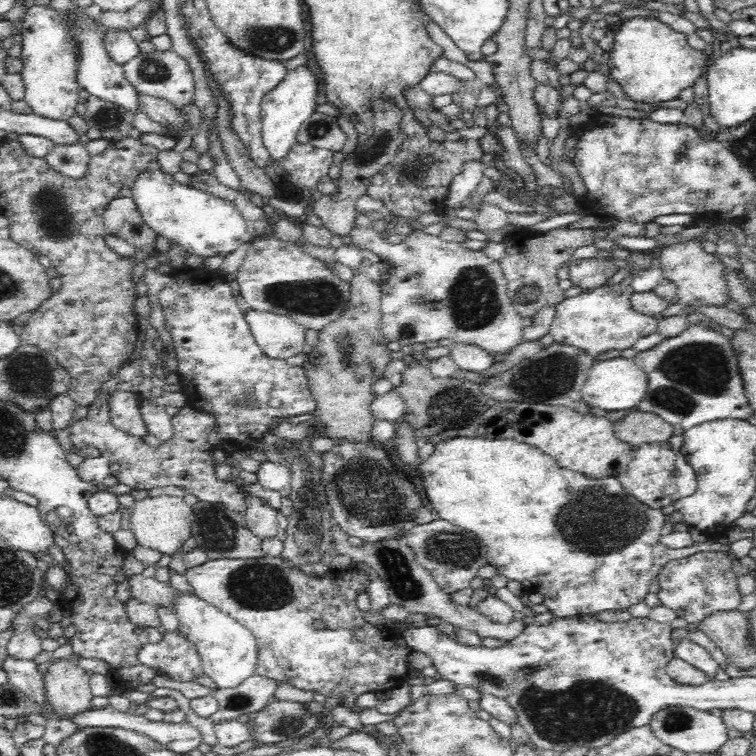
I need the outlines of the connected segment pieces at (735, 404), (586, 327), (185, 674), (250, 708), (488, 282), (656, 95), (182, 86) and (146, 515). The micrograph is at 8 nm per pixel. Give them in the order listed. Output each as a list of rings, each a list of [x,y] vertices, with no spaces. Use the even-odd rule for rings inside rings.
[[[701,317],[691,318],[678,336],[664,339],[634,359],[649,378],[647,393],[636,409],[658,415],[672,426],[674,435],[683,435],[704,423],[726,419],[746,421],[753,415],[731,338],[704,326]]]
[[[621,281],[565,298],[557,304],[556,316],[548,333],[554,343],[584,351],[590,359],[598,362],[595,361],[598,360],[598,356],[604,356],[610,350],[625,351],[632,348],[640,338],[646,338],[657,332],[660,320],[682,312],[683,306],[674,302],[657,316],[646,316],[646,313],[633,308],[631,298],[634,292],[632,285],[622,284]]]
[[[176,631],[163,635],[160,642],[146,646],[140,652],[140,659],[152,668],[164,669],[167,677],[176,680],[190,680],[194,672],[203,671],[194,643],[182,639]]]
[[[255,674],[236,688],[220,689],[213,694],[218,701],[218,710],[206,717],[216,728],[242,714],[251,716],[274,700],[278,684],[273,678]]]
[[[354,227],[350,230],[350,234],[348,236],[349,243],[356,245],[361,250],[367,249],[375,253],[376,255],[380,254],[382,258],[386,258],[384,254],[386,254],[386,250],[390,250],[394,256],[388,256],[388,258],[392,258],[392,262],[396,264],[394,266],[394,270],[392,270],[392,274],[390,274],[388,280],[385,284],[381,285],[381,304],[380,304],[380,316],[383,324],[383,333],[384,337],[390,342],[397,342],[404,346],[410,346],[411,344],[424,344],[424,342],[438,342],[439,340],[444,340],[446,338],[449,340],[451,345],[454,344],[473,344],[488,352],[491,352],[495,355],[505,355],[509,353],[511,350],[514,350],[519,344],[522,344],[525,340],[524,338],[524,324],[522,323],[522,317],[518,316],[518,311],[513,307],[513,301],[510,300],[508,294],[508,283],[509,279],[504,276],[504,269],[502,269],[502,264],[498,261],[492,261],[491,258],[487,255],[483,250],[471,250],[466,248],[464,244],[460,242],[448,241],[444,240],[443,237],[438,234],[426,234],[419,228],[412,231],[406,238],[403,238],[402,241],[398,244],[390,243],[385,235],[381,235],[379,232],[376,232],[373,228],[364,227],[357,228]],[[378,238],[380,240],[384,240],[384,242],[388,242],[386,244],[386,250],[378,250]]]
[[[653,17],[627,20],[615,35],[611,58],[607,61],[612,78],[620,84],[622,92],[640,104],[660,106],[680,98],[680,92],[694,86],[703,75],[709,56],[692,48],[688,36],[675,32],[668,25]]]
[[[172,50],[155,51],[150,54],[142,52],[136,59],[123,67],[126,79],[139,92],[142,97],[163,98],[183,108],[185,104],[194,100],[195,80],[187,61],[179,58]]]
[[[162,494],[157,498],[147,497],[135,502],[131,516],[131,531],[136,537],[136,543],[144,548],[150,548],[154,552],[160,552],[162,556],[173,556],[181,551],[186,540],[190,540],[193,527],[193,508],[184,502],[183,498],[177,498]]]

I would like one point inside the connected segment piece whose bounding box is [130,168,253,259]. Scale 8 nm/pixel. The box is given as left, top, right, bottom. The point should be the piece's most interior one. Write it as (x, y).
(201, 224)

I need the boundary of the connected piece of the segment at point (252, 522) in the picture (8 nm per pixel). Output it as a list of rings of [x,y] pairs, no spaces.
[[[250,498],[250,508],[243,514],[245,526],[260,540],[274,540],[282,532],[277,520],[278,510],[269,508],[260,498]]]

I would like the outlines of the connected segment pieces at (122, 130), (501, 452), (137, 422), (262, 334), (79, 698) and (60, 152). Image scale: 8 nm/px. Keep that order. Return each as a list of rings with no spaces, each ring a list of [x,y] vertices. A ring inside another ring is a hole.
[[[92,95],[85,102],[86,114],[83,120],[89,128],[96,128],[102,133],[102,139],[111,143],[128,138],[130,130],[134,129],[135,116],[126,113],[124,109],[104,102]]]
[[[451,438],[437,444],[431,457],[419,468],[426,497],[440,520],[478,536],[487,550],[487,563],[496,568],[497,574],[520,582],[527,594],[542,594],[544,606],[557,618],[628,611],[631,606],[645,602],[652,578],[670,561],[700,552],[722,552],[734,557],[730,545],[718,542],[677,550],[664,546],[660,537],[669,528],[665,515],[635,500],[617,478],[587,478],[560,468],[540,451],[514,440]]]
[[[114,391],[108,394],[106,404],[110,422],[116,429],[130,436],[143,437],[148,432],[138,410],[140,396],[130,392]]]
[[[249,309],[244,318],[266,358],[285,361],[300,353],[306,354],[305,328],[290,316]]]
[[[60,660],[45,673],[46,694],[64,720],[74,720],[78,715],[94,709],[90,675],[76,662]]]
[[[84,145],[55,147],[45,156],[48,164],[58,172],[70,176],[70,178],[80,178],[86,172],[88,160],[91,158]]]

